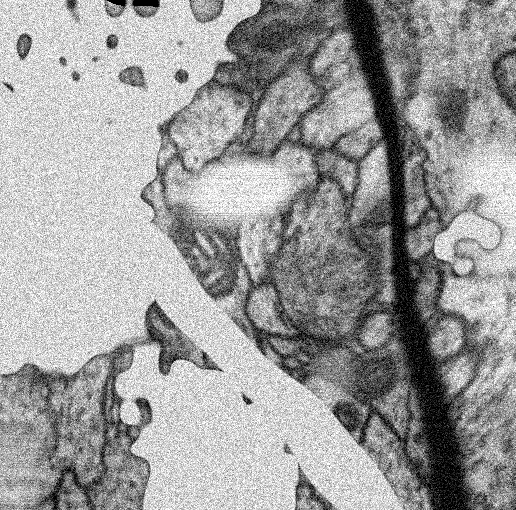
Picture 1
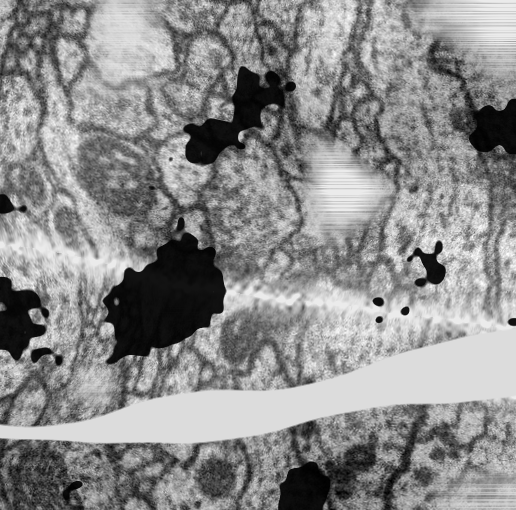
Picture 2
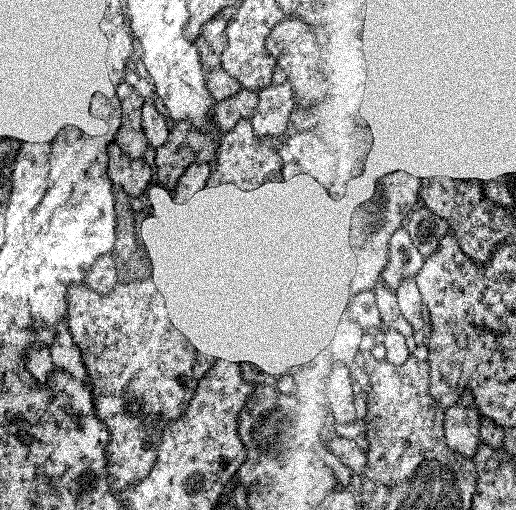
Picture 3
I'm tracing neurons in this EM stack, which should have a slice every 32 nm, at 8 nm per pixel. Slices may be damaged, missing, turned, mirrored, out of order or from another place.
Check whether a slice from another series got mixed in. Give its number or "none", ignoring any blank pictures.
none

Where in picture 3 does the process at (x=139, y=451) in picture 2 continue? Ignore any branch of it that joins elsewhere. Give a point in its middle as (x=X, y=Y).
(x=342, y=448)

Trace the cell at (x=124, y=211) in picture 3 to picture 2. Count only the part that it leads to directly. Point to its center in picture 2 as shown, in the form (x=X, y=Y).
(x=369, y=254)

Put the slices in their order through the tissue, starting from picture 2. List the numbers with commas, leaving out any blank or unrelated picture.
2, 3, 1

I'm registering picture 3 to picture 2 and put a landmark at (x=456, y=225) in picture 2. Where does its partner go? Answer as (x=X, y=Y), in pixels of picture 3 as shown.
(x=40, y=217)

